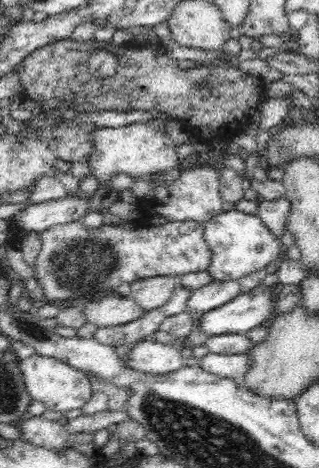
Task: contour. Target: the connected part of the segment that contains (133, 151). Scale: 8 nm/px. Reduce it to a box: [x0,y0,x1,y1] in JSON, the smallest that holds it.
[88,123,178,183]

